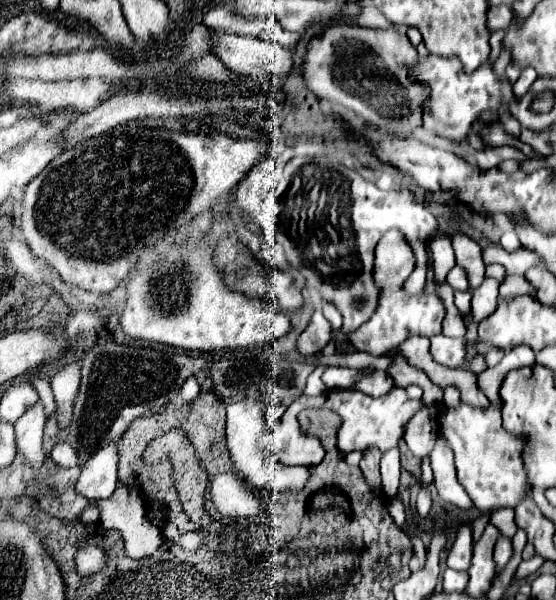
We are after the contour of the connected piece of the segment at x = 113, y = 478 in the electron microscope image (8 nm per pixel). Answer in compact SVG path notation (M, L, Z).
M112 439L104 449L94 453L82 469L82 475L76 483L76 493L88 499L106 499L114 493L119 483L118 469L118 439Z

